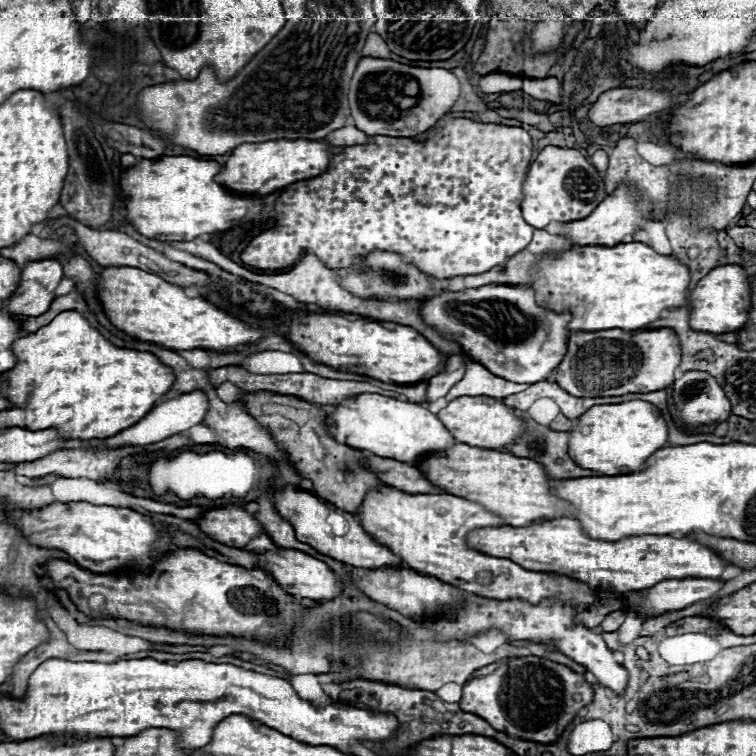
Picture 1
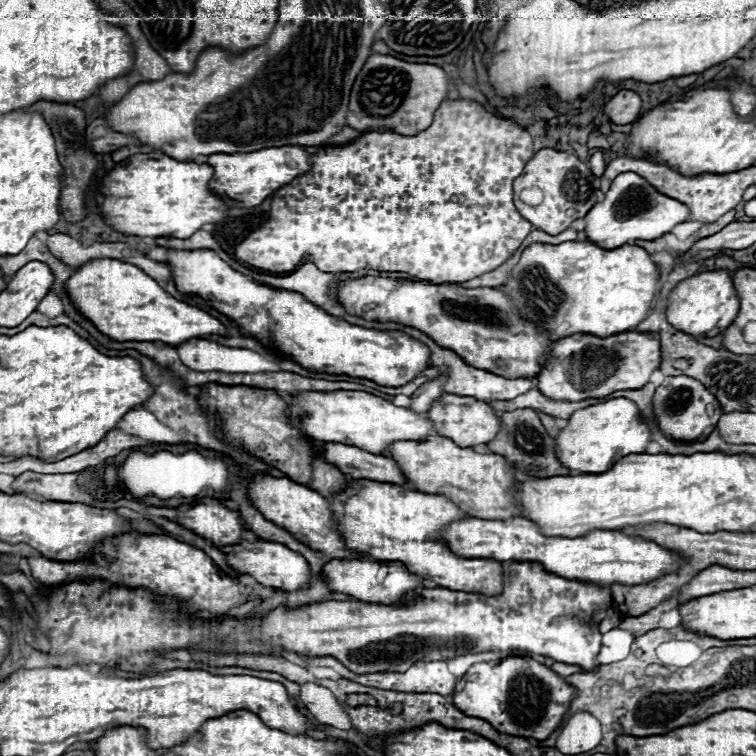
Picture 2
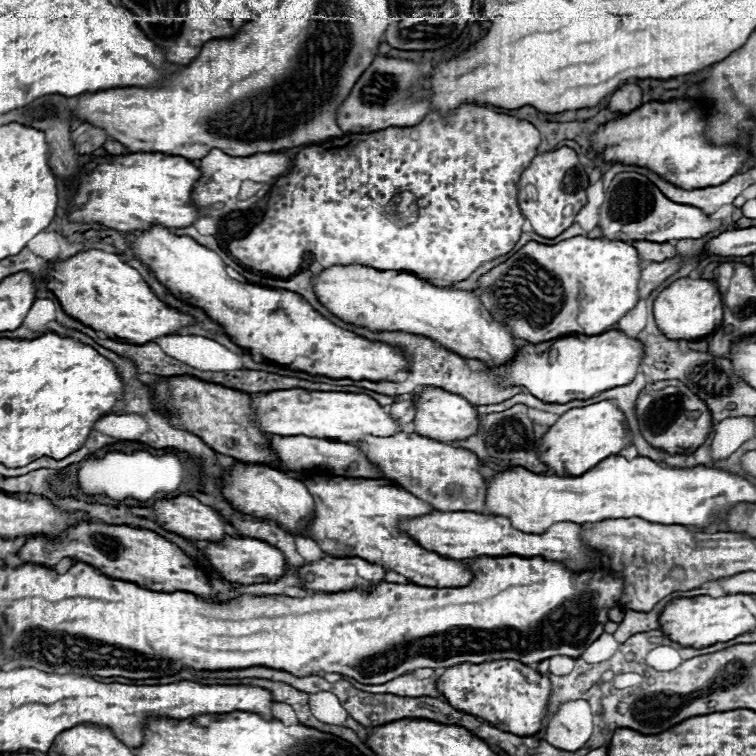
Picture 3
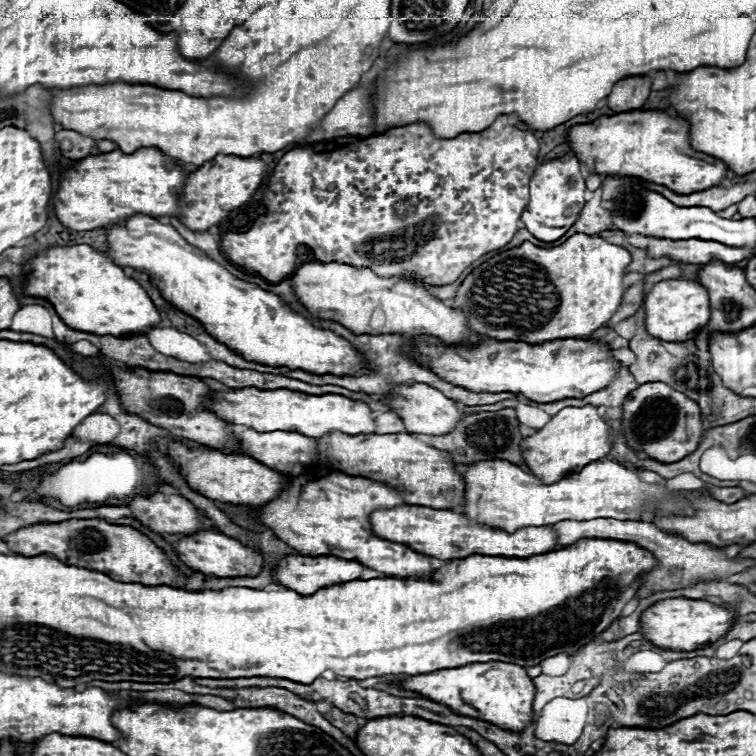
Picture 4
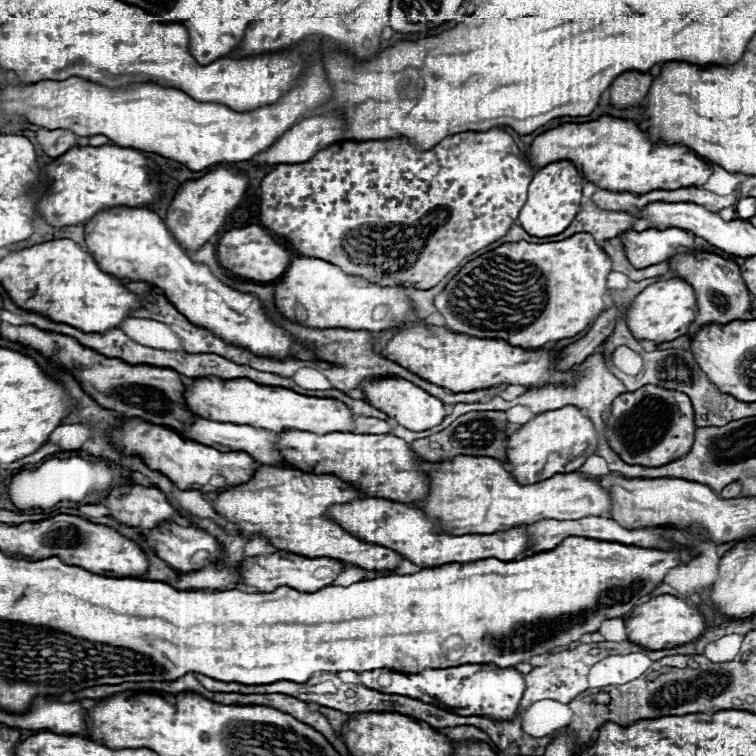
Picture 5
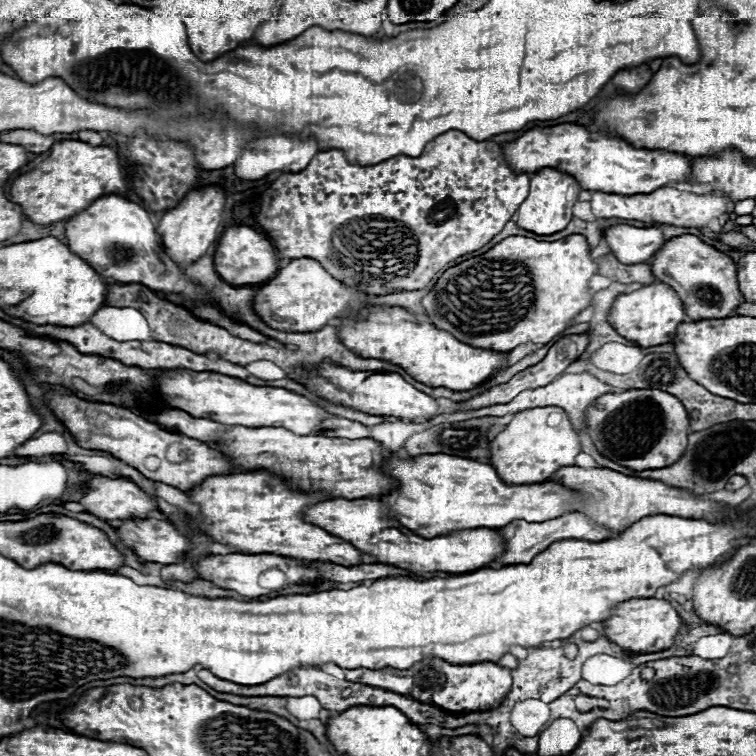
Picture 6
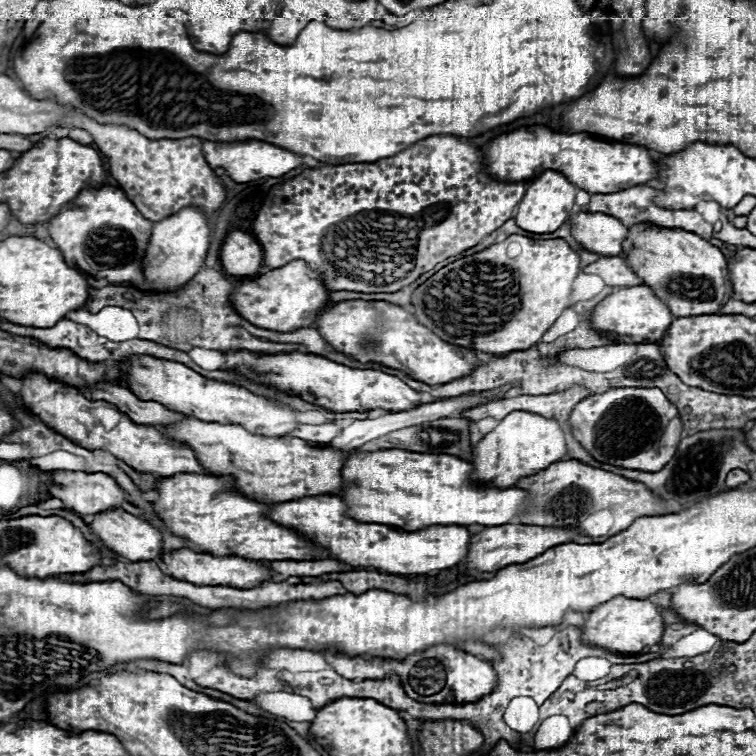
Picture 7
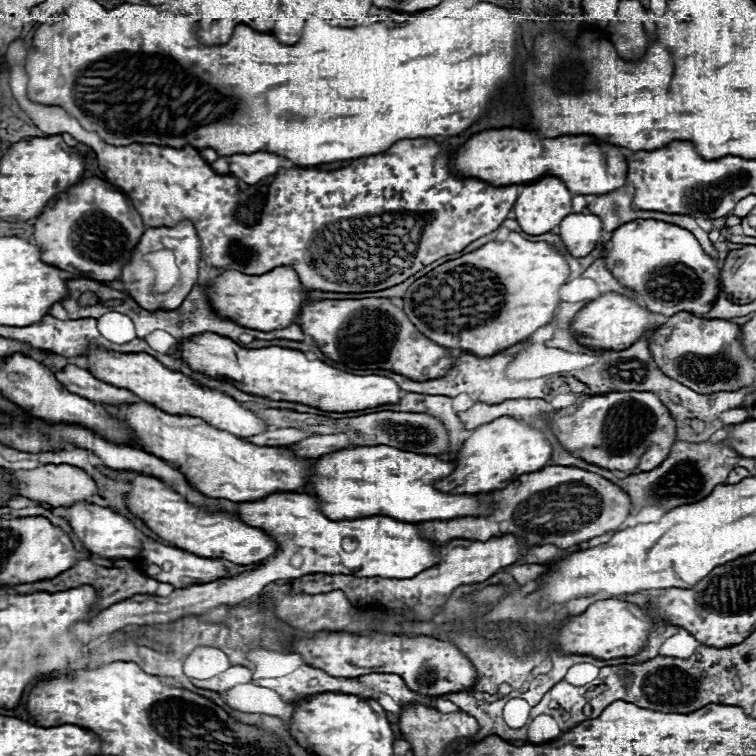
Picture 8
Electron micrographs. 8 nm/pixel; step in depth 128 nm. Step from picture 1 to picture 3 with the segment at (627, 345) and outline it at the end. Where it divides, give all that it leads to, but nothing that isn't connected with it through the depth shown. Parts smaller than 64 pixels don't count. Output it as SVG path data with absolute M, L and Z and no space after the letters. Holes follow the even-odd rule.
M608 330L598 336L564 336L552 342L520 346L516 356L502 366L506 374L498 376L498 382L500 386L524 386L532 396L550 404L566 404L628 384L636 376L642 356L642 344L618 330Z

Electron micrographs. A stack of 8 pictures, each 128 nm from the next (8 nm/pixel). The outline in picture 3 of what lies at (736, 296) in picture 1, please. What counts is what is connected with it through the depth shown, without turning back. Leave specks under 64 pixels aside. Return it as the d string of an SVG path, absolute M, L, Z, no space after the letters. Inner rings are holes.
M678 278L654 300L654 318L658 330L670 340L692 340L714 332L722 322L722 300L710 280Z

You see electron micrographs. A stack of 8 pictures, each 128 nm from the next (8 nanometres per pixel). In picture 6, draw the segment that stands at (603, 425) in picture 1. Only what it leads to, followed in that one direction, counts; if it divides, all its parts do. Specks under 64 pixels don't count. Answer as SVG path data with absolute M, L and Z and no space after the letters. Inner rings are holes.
M528 408L490 442L490 464L506 484L536 484L548 480L562 466L572 466L580 454L578 434L562 408Z

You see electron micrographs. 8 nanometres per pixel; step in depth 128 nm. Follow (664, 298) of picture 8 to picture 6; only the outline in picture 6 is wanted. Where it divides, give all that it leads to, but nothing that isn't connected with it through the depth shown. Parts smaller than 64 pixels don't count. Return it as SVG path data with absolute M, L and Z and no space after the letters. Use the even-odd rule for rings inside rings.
M684 234L664 242L664 246L652 256L650 270L654 278L668 284L684 304L684 312L690 320L726 318L740 304L740 290L736 282L736 264L732 258L702 242L698 236Z

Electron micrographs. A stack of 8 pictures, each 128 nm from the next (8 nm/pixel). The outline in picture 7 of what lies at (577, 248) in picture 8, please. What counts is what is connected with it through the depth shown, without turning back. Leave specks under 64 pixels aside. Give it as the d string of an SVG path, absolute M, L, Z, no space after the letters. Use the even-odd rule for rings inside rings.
M576 212L570 216L570 224L572 236L582 248L602 256L620 256L628 228L616 218L600 212Z

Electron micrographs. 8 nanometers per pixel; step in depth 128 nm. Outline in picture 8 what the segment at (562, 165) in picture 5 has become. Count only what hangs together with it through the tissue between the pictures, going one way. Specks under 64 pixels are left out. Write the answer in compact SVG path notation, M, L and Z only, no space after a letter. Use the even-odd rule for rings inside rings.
M546 176L522 188L514 204L514 214L526 234L546 234L572 214L572 194L562 180Z

